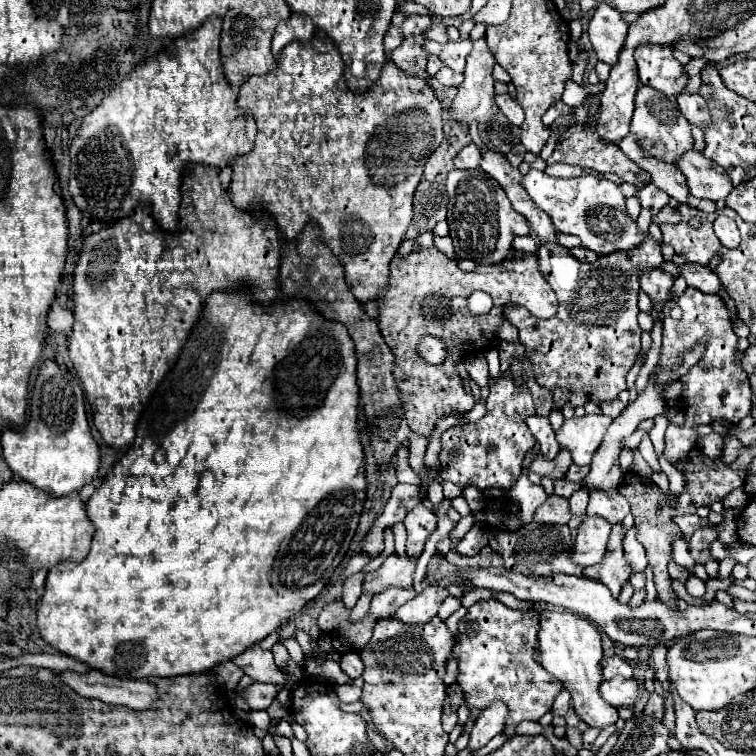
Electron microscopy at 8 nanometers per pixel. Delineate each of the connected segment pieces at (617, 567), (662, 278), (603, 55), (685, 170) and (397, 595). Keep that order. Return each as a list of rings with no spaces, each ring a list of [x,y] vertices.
[[[622,523],[612,525],[604,559],[598,565],[590,565],[584,569],[584,577],[604,583],[606,587],[610,587],[612,595],[618,595],[622,585],[632,575],[632,567],[626,561],[626,555],[622,549],[622,539],[624,539],[624,525]]]
[[[644,269],[640,275],[640,287],[654,303],[668,301],[672,283],[674,283],[674,277],[660,269],[648,269],[648,271]]]
[[[600,3],[588,27],[588,35],[598,59],[614,65],[618,61],[618,51],[622,49],[626,33],[628,23],[622,19],[622,13],[608,3]]]
[[[690,149],[684,151],[682,157],[676,161],[676,167],[688,181],[688,189],[698,199],[712,199],[720,201],[732,191],[732,183],[728,175],[718,167],[718,163],[706,159],[700,151]]]
[[[388,587],[384,589],[382,593],[376,593],[372,597],[372,605],[370,605],[370,611],[374,617],[378,619],[386,619],[390,617],[390,611],[398,609],[402,603],[410,601],[414,597],[414,589],[400,589],[400,587]]]

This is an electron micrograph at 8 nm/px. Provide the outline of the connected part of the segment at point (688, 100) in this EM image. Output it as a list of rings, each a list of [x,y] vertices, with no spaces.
[[[682,91],[678,97],[676,97],[676,101],[678,101],[678,107],[680,107],[680,111],[682,111],[682,115],[690,121],[690,123],[694,123],[694,125],[698,125],[700,129],[704,129],[706,125],[708,125],[708,115],[706,115],[706,101],[700,97],[700,93],[686,93],[686,91]]]

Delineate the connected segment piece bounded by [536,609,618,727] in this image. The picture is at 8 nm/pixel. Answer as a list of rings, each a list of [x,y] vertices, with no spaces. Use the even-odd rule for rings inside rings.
[[[542,611],[538,647],[540,655],[536,655],[536,659],[542,663],[542,667],[546,667],[546,671],[556,675],[556,679],[560,679],[562,685],[570,691],[576,713],[590,727],[608,727],[618,721],[616,707],[608,705],[598,693],[598,685],[602,683],[602,647],[600,633],[588,619],[570,611]]]

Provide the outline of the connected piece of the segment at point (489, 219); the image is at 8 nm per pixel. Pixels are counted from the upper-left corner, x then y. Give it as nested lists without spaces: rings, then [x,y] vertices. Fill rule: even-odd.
[[[454,169],[448,173],[448,225],[460,259],[474,259],[478,265],[492,265],[506,259],[516,235],[528,235],[528,221],[510,207],[510,201],[496,179],[482,169]]]

